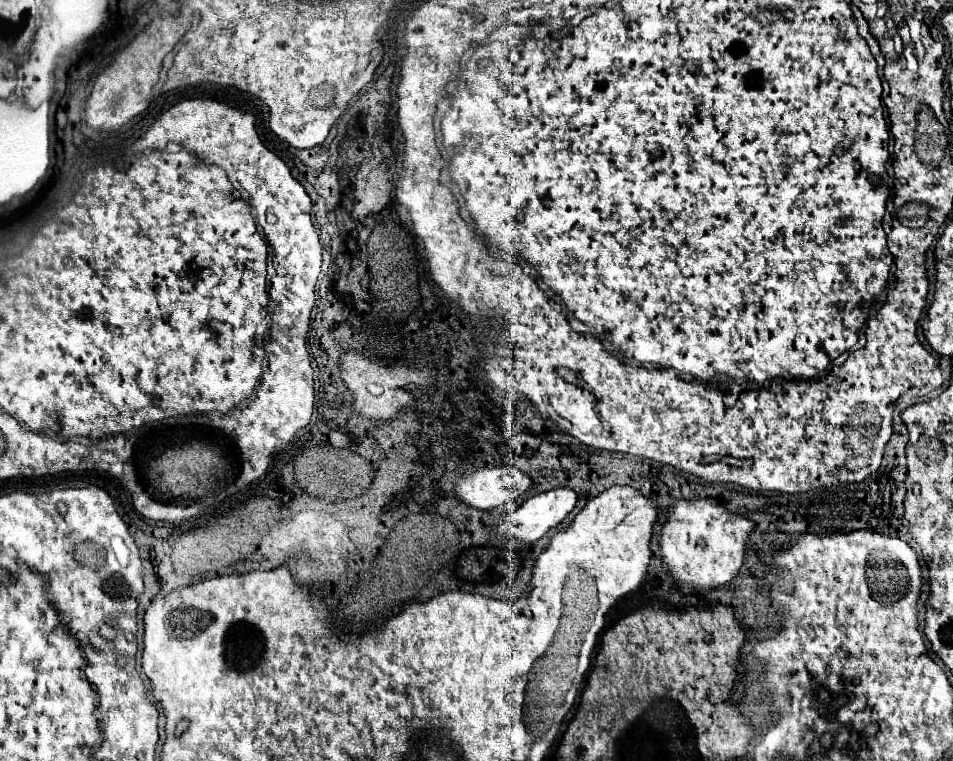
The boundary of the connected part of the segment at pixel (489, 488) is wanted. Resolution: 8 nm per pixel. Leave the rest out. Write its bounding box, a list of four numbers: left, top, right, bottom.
[456,467,532,511]

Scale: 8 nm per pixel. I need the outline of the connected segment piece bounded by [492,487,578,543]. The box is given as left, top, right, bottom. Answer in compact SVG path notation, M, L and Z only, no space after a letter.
M560 487L560 489L546 491L546 493L538 493L538 495L530 497L530 499L526 499L520 505L518 511L514 511L510 515L504 515L502 523L494 523L492 525L492 533L498 535L498 537L510 535L510 537L518 537L524 543L534 543L540 537L544 537L550 529L558 527L568 517L568 513L576 507L576 503L578 503L578 495L572 489L568 489L568 487Z

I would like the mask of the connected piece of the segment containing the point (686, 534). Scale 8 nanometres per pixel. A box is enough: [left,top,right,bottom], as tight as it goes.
[662,499,754,595]

